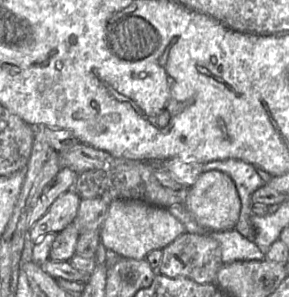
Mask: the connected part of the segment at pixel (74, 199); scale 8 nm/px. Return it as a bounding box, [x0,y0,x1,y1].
[30,189,80,243]

